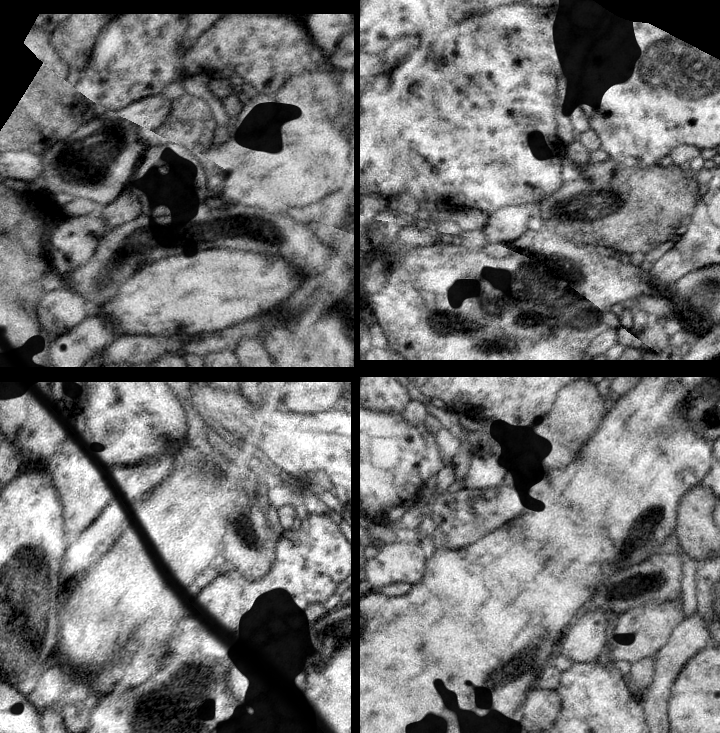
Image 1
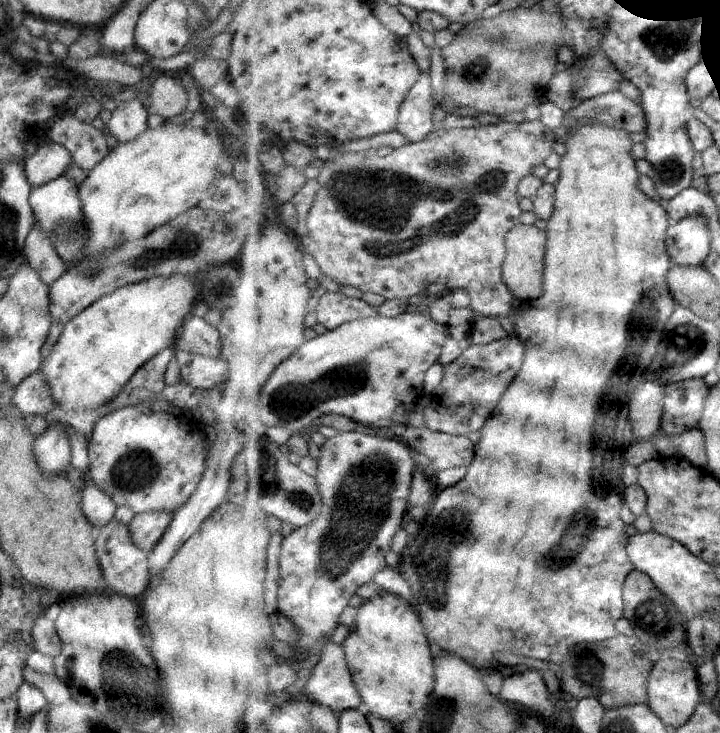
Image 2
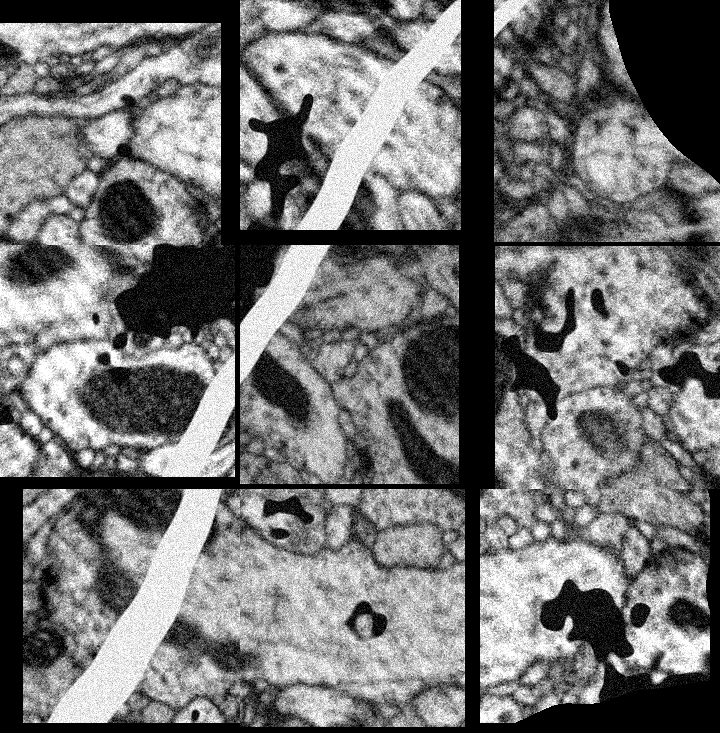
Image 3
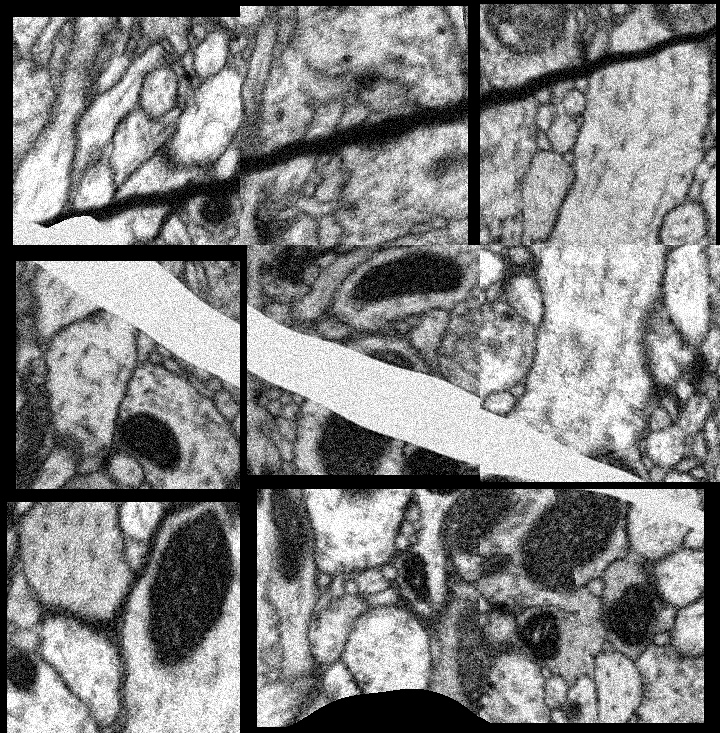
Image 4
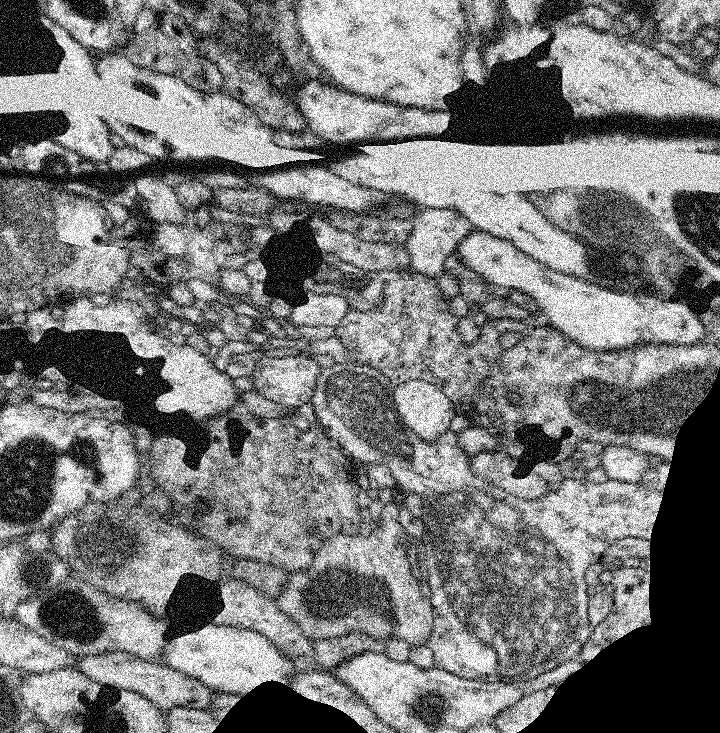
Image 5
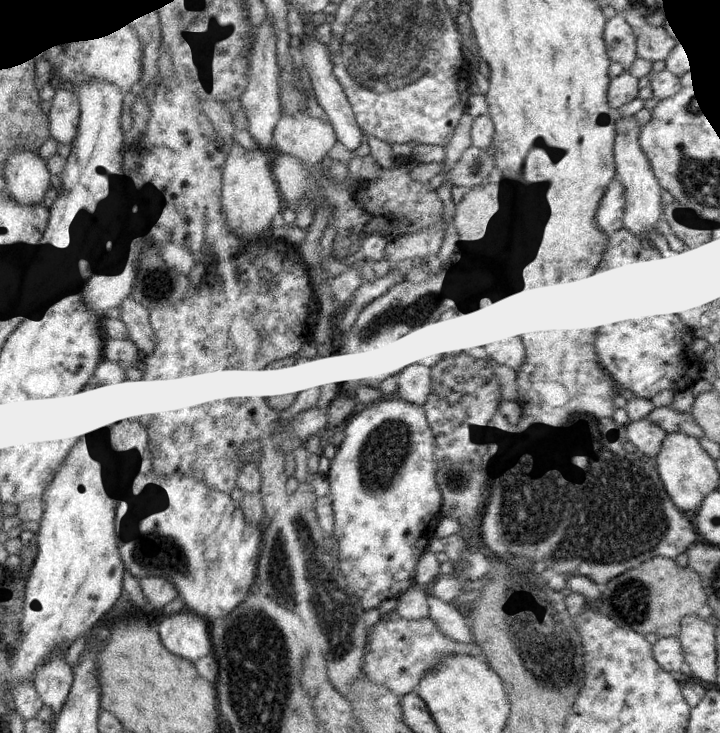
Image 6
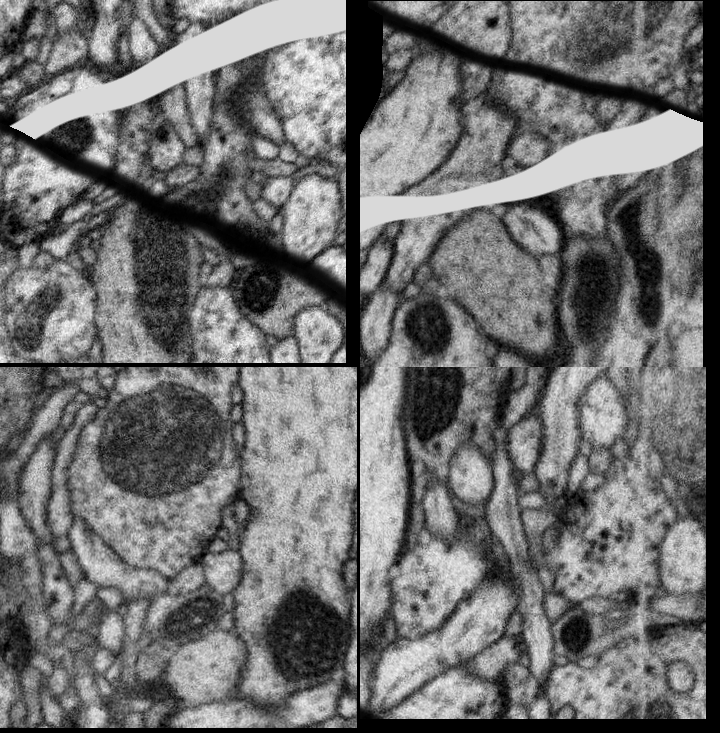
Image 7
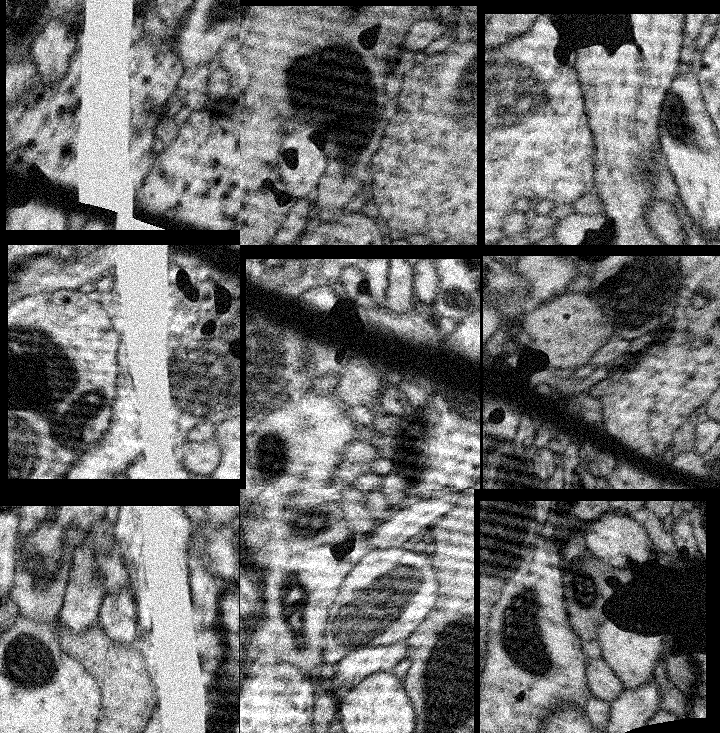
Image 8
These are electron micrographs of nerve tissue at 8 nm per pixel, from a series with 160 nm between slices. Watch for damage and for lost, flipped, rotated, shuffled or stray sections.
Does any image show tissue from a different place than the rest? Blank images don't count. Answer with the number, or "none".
5

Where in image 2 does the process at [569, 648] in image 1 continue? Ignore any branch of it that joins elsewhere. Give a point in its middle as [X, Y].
[648, 405]

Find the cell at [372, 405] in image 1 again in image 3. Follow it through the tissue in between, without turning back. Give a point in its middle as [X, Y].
[334, 357]

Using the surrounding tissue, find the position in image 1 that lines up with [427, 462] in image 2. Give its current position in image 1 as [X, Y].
[380, 560]

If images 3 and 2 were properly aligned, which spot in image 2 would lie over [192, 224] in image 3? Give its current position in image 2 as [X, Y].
[152, 406]

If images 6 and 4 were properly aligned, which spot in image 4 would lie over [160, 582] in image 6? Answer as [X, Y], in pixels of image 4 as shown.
[143, 467]

